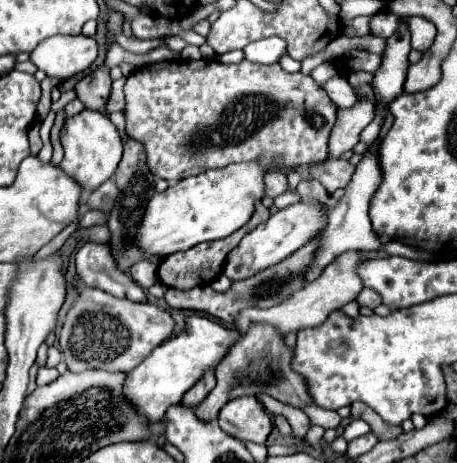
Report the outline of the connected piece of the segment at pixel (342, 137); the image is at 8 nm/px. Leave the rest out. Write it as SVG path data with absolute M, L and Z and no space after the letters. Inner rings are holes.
M359 98L359 104L355 108L337 110L337 122L329 136L329 156L327 160L337 160L341 154L353 150L353 146L359 142L359 136L363 128L373 120L373 102L367 102Z

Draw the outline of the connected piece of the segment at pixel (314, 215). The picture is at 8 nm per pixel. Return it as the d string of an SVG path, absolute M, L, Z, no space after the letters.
M297 202L295 206L275 212L267 222L259 224L253 232L249 232L233 248L233 252L227 256L223 274L235 282L235 280L251 278L251 276L263 272L265 268L279 264L281 260L291 256L291 252L299 250L299 246L303 246L307 242L307 238L315 236L315 232L319 232L319 228L325 228L325 220L327 220L327 216L323 216L323 220L319 220L319 208L315 208L315 204L307 204L307 202Z

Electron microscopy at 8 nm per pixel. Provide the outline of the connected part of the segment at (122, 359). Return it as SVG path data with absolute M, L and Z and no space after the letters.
M81 288L79 298L67 314L61 328L59 344L63 360L71 372L93 368L109 368L113 372L131 372L139 366L153 348L165 342L175 328L173 316L151 302L133 302L115 298L97 288Z

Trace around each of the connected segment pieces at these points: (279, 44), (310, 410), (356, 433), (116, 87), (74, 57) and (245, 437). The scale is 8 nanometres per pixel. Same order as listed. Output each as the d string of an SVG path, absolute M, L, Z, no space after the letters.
M271 36L271 38L263 38L263 40L255 40L251 44L247 44L243 48L245 60L257 62L257 64L273 64L279 62L281 54L285 54L285 40Z
M314 403L305 407L304 413L309 417L311 424L321 426L325 430L337 428L342 420L336 411L324 410Z
M353 420L353 422L343 430L341 436L343 436L347 442L351 442L351 440L355 440L355 438L367 434L367 432L371 432L371 428L369 428L367 422L363 422L363 420Z
M125 78L113 80L111 96L109 96L107 104L105 104L107 112L121 112L123 110L123 84L125 84Z
M83 34L47 38L29 56L39 70L57 80L67 80L87 70L95 58L97 42L95 38L87 38Z
M241 396L227 402L219 412L217 424L223 432L241 442L265 444L271 432L271 416L255 396Z

